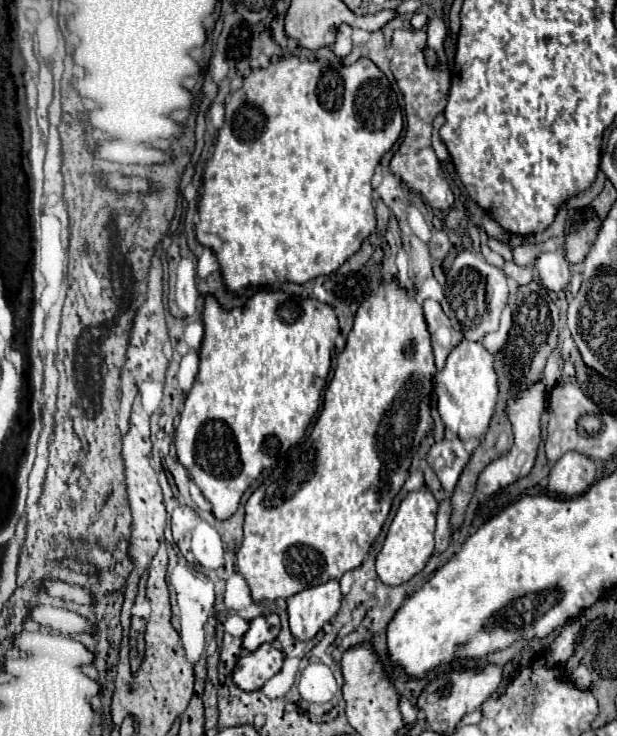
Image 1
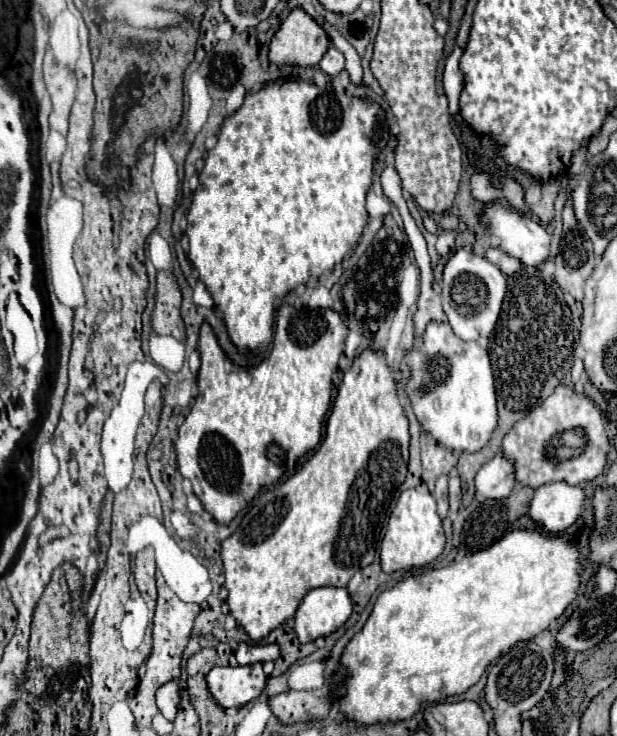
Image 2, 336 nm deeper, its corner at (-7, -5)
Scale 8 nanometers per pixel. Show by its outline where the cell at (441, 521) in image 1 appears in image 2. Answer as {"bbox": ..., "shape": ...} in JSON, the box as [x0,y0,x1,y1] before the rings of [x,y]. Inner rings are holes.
{"bbox":[434,476,448,518],"shape":[[[440,476],[440,480],[436,482],[434,498],[438,502],[438,514],[442,518],[446,518],[446,514],[448,514],[448,476]]]}

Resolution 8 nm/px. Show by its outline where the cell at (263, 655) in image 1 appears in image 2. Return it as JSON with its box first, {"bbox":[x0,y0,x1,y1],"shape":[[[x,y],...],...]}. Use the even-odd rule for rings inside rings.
{"bbox":[208,664,268,708],"shape":[[[262,664],[216,666],[208,672],[208,688],[222,708],[238,708],[256,700],[266,688],[268,676]]]}

